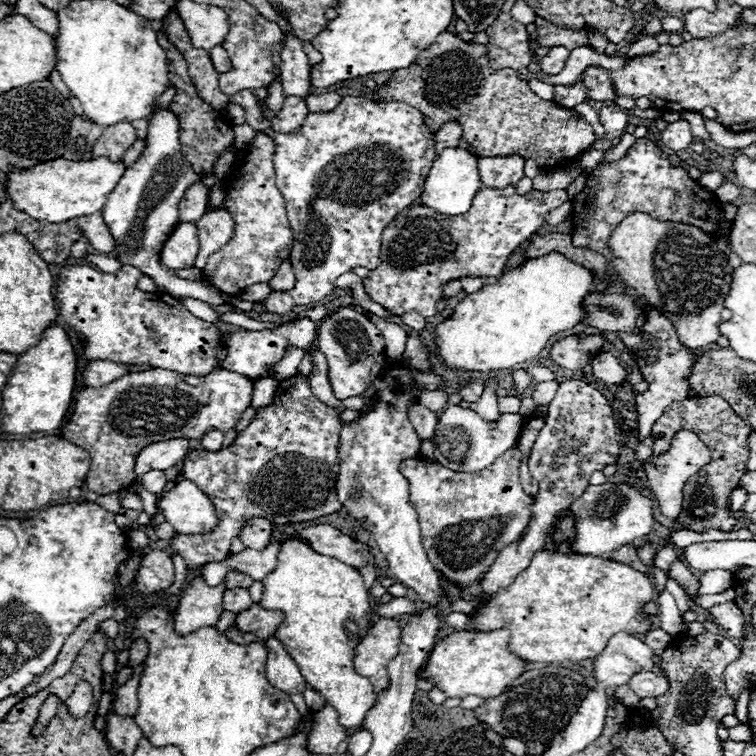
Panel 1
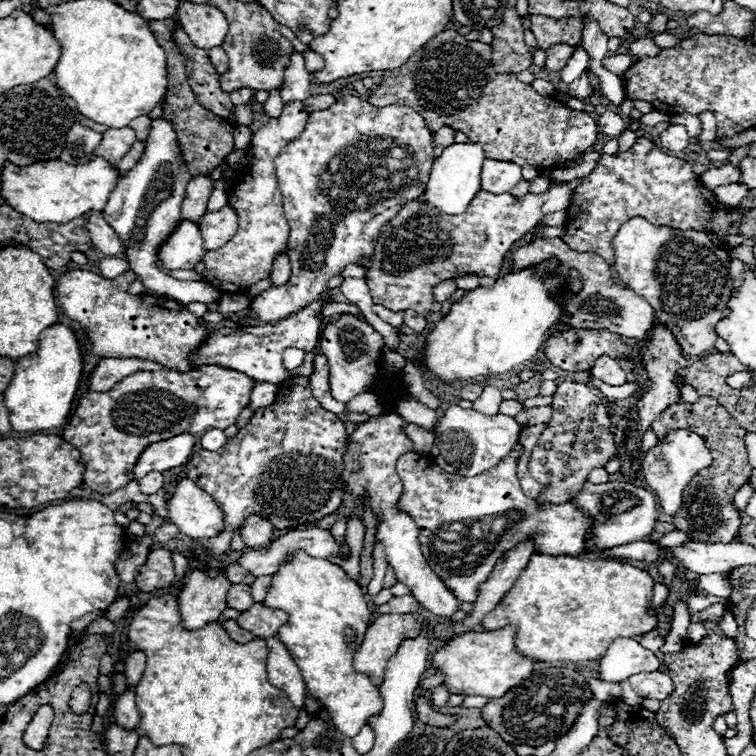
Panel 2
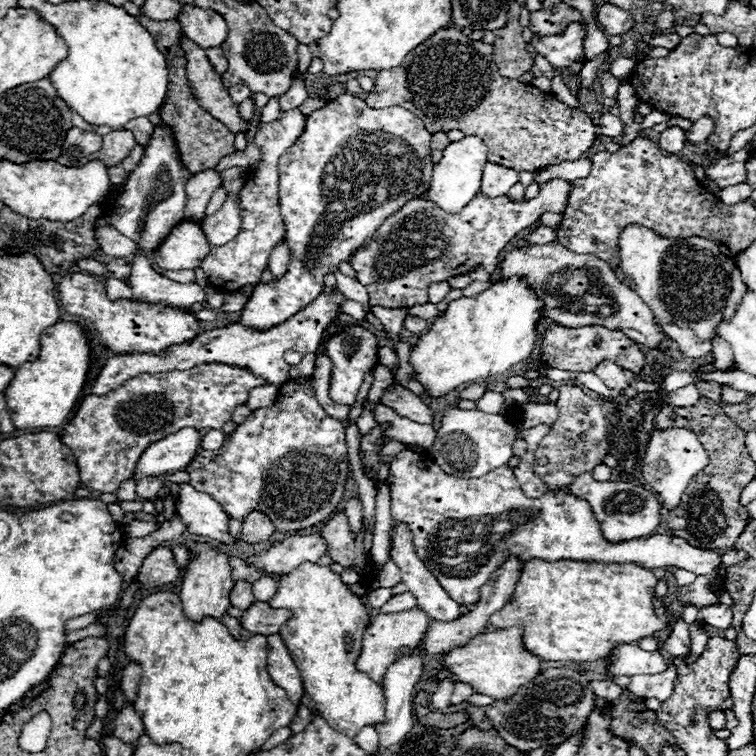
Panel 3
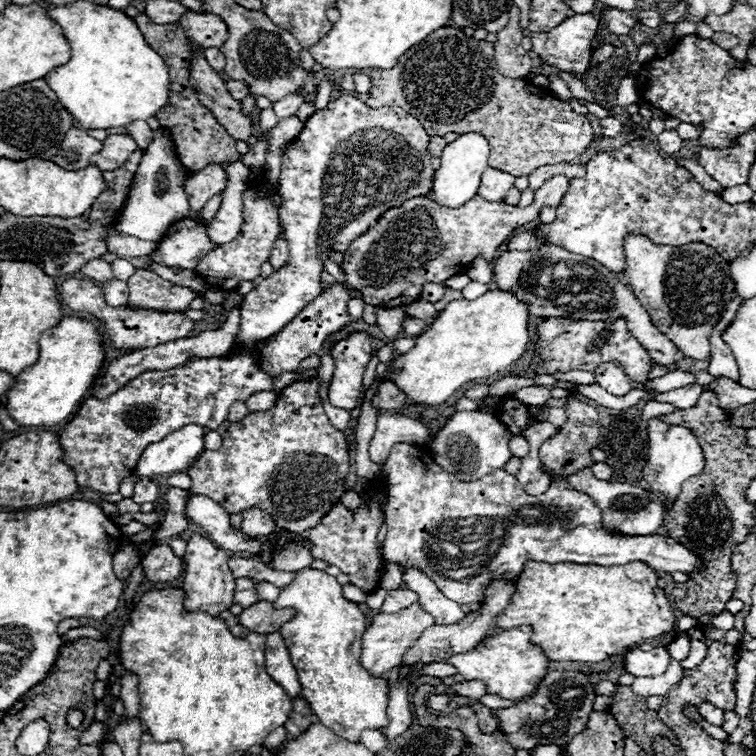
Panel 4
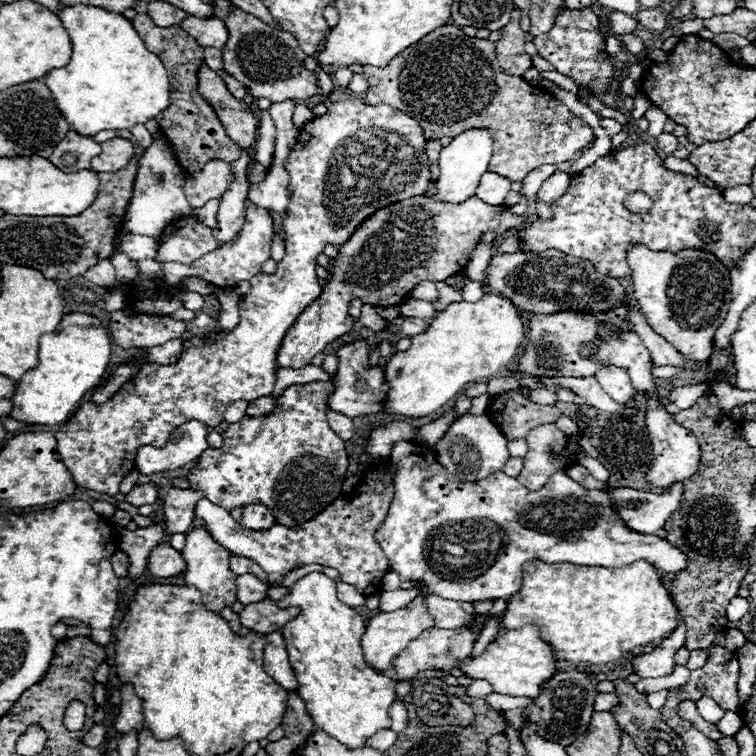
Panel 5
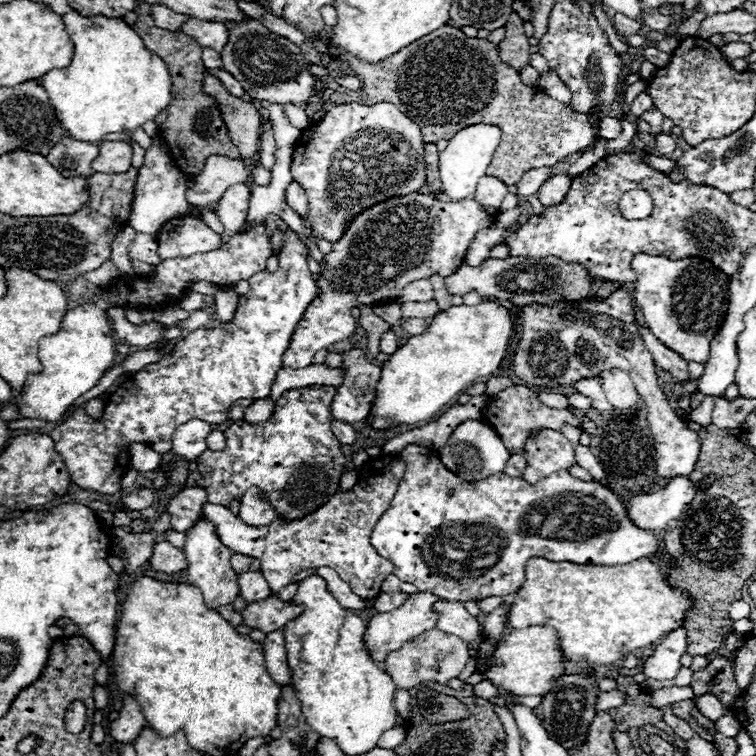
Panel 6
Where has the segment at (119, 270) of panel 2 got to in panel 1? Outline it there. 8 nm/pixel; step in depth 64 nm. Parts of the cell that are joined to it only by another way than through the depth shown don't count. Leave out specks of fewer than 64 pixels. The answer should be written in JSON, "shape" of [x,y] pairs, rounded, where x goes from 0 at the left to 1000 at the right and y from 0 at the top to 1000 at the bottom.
{"shape":[[[122,336],[122,339],[116,339],[116,347],[124,349],[124,352],[127,352],[132,360],[138,360],[138,362],[151,362],[151,360],[156,360],[156,357],[161,354],[159,344],[148,341],[148,339],[135,339],[135,336]]]}

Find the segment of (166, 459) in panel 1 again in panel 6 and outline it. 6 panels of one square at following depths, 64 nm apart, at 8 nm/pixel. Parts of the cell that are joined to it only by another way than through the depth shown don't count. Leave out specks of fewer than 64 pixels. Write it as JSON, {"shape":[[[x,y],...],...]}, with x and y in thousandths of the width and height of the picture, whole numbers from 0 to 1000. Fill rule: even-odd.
{"shape":[[[251,556],[238,563],[228,579],[228,595],[233,603],[243,603],[246,608],[259,608],[272,595],[272,579],[280,571],[280,561],[270,556]],[[177,585],[172,587],[172,616],[183,624],[201,624],[209,619],[209,611],[212,611],[212,601],[204,598],[201,593],[185,587],[185,585]]]}

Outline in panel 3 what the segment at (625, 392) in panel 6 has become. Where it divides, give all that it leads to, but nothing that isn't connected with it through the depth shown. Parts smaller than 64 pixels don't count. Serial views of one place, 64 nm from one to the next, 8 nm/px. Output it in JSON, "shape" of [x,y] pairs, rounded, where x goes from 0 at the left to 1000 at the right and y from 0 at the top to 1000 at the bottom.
{"shape":[[[799,476],[788,489],[786,489],[786,495],[807,513],[807,516],[825,516],[825,513],[831,513],[833,511],[833,505],[831,505],[831,500],[828,500],[828,492],[817,484],[817,481],[812,481],[812,479],[807,479],[807,476]]]}

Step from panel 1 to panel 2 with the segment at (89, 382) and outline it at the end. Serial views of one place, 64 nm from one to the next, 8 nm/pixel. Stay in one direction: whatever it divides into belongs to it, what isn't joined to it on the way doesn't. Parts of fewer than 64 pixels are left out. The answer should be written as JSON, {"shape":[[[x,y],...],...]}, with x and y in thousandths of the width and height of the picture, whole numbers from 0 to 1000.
{"shape":[[[138,474],[130,479],[130,484],[119,497],[119,516],[140,519],[148,513],[148,508],[156,508],[167,497],[204,489],[217,489],[217,484],[201,476],[183,476],[183,474]]]}

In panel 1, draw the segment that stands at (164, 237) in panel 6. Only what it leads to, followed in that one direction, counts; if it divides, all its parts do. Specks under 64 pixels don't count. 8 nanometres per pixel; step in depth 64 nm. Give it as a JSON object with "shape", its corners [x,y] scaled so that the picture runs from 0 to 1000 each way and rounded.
{"shape":[[[235,296],[233,307],[222,312],[212,331],[212,349],[233,357],[233,354],[254,354],[265,331],[265,317],[257,296]]]}

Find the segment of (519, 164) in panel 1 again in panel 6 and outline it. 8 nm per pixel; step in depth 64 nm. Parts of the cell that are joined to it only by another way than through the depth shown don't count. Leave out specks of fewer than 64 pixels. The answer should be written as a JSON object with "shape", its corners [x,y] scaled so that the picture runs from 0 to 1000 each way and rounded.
{"shape":[[[640,233],[640,238],[635,238],[630,254],[627,254],[627,265],[648,283],[656,286],[659,275],[667,265],[667,259],[672,257],[672,246],[661,238],[653,238],[651,233]]]}

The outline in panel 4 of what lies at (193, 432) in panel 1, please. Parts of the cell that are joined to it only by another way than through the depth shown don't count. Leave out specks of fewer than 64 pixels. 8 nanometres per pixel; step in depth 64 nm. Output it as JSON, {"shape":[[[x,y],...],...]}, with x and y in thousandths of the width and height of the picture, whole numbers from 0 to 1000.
{"shape":[[[450,127],[437,135],[434,143],[415,148],[397,180],[373,206],[373,230],[370,230],[370,257],[376,270],[368,278],[370,296],[376,304],[376,317],[381,320],[381,347],[354,368],[341,365],[336,370],[333,386],[320,392],[317,402],[317,437],[312,444],[312,466],[299,474],[251,474],[243,484],[228,489],[196,489],[172,503],[164,513],[143,524],[140,529],[116,526],[98,553],[77,571],[79,590],[85,595],[85,611],[98,622],[101,638],[108,646],[122,646],[132,653],[153,653],[159,638],[172,630],[180,619],[180,611],[188,595],[196,587],[217,582],[230,569],[246,561],[262,561],[278,569],[286,569],[302,548],[302,540],[312,529],[328,529],[333,521],[347,516],[360,516],[360,497],[344,489],[339,455],[357,450],[370,439],[381,426],[389,423],[402,405],[407,405],[418,392],[426,389],[426,344],[434,341],[437,331],[455,333],[466,317],[484,307],[505,280],[521,275],[548,259],[563,259],[571,251],[571,209],[566,206],[569,180],[558,169],[556,159],[524,140],[489,143],[471,127]]]}

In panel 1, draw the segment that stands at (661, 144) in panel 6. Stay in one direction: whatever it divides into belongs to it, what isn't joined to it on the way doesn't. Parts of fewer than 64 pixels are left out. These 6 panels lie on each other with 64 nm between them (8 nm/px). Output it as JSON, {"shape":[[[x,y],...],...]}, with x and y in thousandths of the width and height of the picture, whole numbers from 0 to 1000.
{"shape":[[[897,159],[897,161],[884,164],[876,172],[876,190],[884,193],[886,198],[907,198],[915,190],[913,164],[907,159]]]}

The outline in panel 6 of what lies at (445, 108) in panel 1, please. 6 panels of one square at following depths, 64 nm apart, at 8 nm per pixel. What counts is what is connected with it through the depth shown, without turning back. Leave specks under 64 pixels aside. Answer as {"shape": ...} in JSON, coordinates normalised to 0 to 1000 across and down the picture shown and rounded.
{"shape":[[[590,32],[500,85],[479,82],[460,69],[452,71],[426,48],[418,48],[413,58],[423,71],[434,71],[460,98],[479,106],[484,140],[497,135],[524,138],[553,164],[561,188],[577,190],[579,185],[595,185],[611,169],[632,161],[659,164],[667,180],[643,230],[664,238],[669,246],[683,246],[690,230],[704,222],[733,220],[788,188],[778,151],[759,148],[717,119],[690,111],[685,95],[661,79],[656,58],[619,50],[608,37]]]}

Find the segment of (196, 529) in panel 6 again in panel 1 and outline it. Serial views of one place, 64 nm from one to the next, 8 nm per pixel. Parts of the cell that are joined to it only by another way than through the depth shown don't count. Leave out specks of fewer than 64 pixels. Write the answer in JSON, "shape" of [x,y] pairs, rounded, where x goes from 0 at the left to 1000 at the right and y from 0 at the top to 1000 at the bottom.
{"shape":[[[257,762],[251,775],[238,788],[230,833],[243,841],[272,828],[286,828],[291,812],[296,810],[294,807],[296,783],[299,770],[280,778],[270,770],[267,762]]]}

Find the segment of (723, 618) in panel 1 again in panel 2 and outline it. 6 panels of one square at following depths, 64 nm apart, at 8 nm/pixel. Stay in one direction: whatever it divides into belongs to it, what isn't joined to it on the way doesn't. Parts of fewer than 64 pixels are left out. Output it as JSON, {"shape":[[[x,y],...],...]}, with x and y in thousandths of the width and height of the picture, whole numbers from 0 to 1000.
{"shape":[[[960,810],[960,812],[958,812],[958,820],[955,820],[950,828],[952,828],[952,833],[955,833],[955,839],[958,839],[958,841],[974,844],[976,825],[974,825],[974,820],[971,820],[971,812],[968,812],[968,810]]]}

